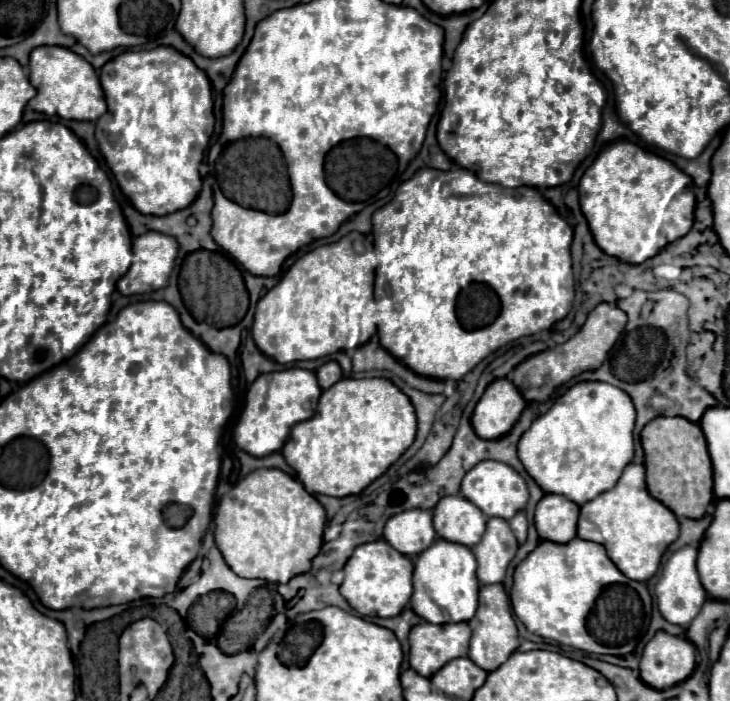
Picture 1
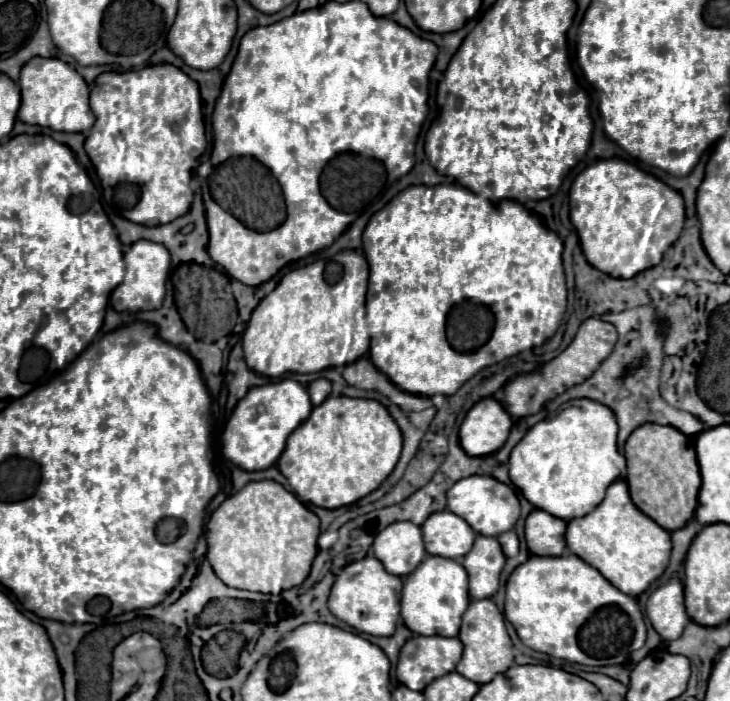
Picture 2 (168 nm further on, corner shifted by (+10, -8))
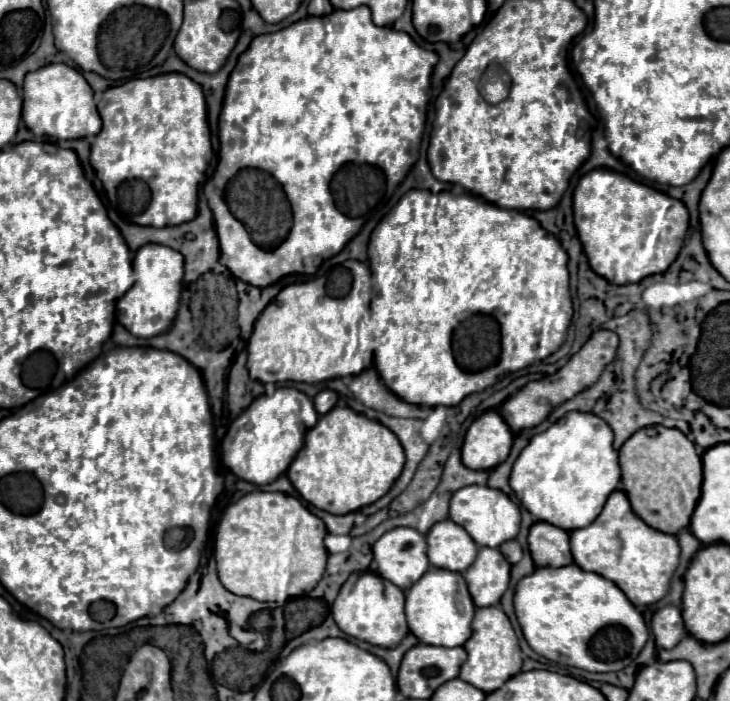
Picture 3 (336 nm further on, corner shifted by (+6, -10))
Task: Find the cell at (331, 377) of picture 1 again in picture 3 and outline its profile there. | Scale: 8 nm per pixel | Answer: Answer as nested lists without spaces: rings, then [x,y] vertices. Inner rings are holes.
[[[321,390],[315,398],[313,398],[313,402],[315,402],[315,410],[319,412],[319,414],[327,414],[335,404],[337,404],[337,392],[333,392],[333,390]]]

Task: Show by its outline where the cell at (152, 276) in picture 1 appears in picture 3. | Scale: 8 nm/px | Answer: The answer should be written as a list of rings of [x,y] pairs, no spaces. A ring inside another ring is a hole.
[[[145,244],[135,252],[133,258],[135,284],[117,302],[117,320],[133,334],[141,338],[151,338],[165,332],[179,306],[181,280],[183,280],[183,258],[177,250],[161,244]]]

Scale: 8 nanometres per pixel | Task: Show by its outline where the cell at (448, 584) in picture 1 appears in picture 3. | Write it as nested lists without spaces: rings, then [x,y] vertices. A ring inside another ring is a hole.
[[[429,568],[411,588],[405,590],[405,614],[409,630],[423,644],[431,646],[463,646],[471,634],[471,620],[475,614],[467,584],[459,572],[445,568]]]

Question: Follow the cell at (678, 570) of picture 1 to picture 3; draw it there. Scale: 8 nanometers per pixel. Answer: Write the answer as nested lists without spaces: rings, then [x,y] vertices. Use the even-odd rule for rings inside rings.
[[[669,604],[657,610],[651,620],[651,630],[655,634],[655,642],[659,648],[677,646],[677,642],[681,642],[681,638],[687,634],[681,618],[681,608]]]

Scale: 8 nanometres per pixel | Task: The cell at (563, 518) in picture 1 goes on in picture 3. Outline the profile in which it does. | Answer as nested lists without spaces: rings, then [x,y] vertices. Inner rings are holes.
[[[535,522],[529,532],[529,552],[537,566],[569,566],[573,556],[569,550],[569,532],[549,522]]]

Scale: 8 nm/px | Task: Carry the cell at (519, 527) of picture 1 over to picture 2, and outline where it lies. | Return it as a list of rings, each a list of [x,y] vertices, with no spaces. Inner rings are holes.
[[[515,530],[503,532],[501,536],[497,536],[497,540],[499,540],[499,544],[501,544],[501,548],[503,548],[503,552],[505,552],[505,556],[507,556],[507,558],[511,558],[511,556],[517,556],[517,554],[519,554],[519,540],[517,540]]]

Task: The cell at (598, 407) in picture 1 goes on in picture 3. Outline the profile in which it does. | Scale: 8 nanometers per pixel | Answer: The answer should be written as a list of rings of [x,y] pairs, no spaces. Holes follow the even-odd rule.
[[[567,412],[551,428],[531,438],[531,442],[521,450],[519,458],[513,464],[511,488],[523,506],[533,514],[535,520],[561,526],[563,530],[577,530],[589,526],[605,506],[607,496],[617,490],[621,482],[621,466],[617,450],[613,450],[613,430],[603,418],[597,418],[589,412]]]

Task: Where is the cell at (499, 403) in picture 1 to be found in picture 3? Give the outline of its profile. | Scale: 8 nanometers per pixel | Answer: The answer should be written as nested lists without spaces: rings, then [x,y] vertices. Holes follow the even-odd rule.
[[[487,410],[473,420],[465,434],[463,462],[471,470],[491,470],[509,456],[511,442],[513,432],[505,426],[505,420],[495,410]]]

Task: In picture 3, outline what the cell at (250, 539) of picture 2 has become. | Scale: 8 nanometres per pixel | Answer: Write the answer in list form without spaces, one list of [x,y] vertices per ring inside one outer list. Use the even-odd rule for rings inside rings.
[[[249,492],[231,506],[225,508],[223,518],[217,526],[215,534],[215,560],[221,584],[239,596],[249,596],[261,602],[277,602],[283,604],[287,598],[295,598],[305,594],[317,586],[325,572],[327,550],[323,546],[323,538],[327,528],[321,518],[311,514],[297,498],[285,492]]]

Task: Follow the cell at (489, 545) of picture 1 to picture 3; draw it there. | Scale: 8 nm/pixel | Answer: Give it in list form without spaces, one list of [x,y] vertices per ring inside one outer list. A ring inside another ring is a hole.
[[[479,548],[475,562],[463,572],[475,606],[499,604],[509,586],[511,564],[497,548]]]

